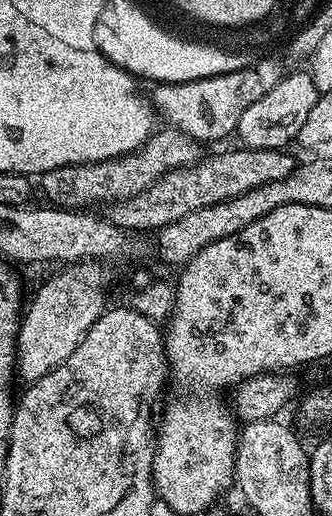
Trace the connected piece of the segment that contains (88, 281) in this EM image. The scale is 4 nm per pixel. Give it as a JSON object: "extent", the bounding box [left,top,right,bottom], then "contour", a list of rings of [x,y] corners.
{"extent":[17,260,108,383],"contour":[[[95,260],[64,265],[60,274],[53,275],[32,298],[30,295],[19,323],[17,343],[17,374],[24,383],[41,380],[69,360],[73,348],[81,344],[85,332],[103,314],[108,305],[107,274],[99,266]]]}

